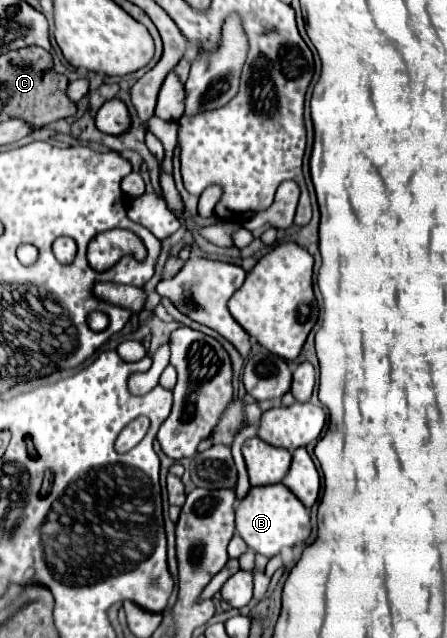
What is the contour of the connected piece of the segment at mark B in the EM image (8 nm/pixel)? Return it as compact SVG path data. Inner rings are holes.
M283 483L267 487L251 487L235 509L235 529L249 549L265 557L273 557L283 547L293 547L309 537L311 517L305 505Z

